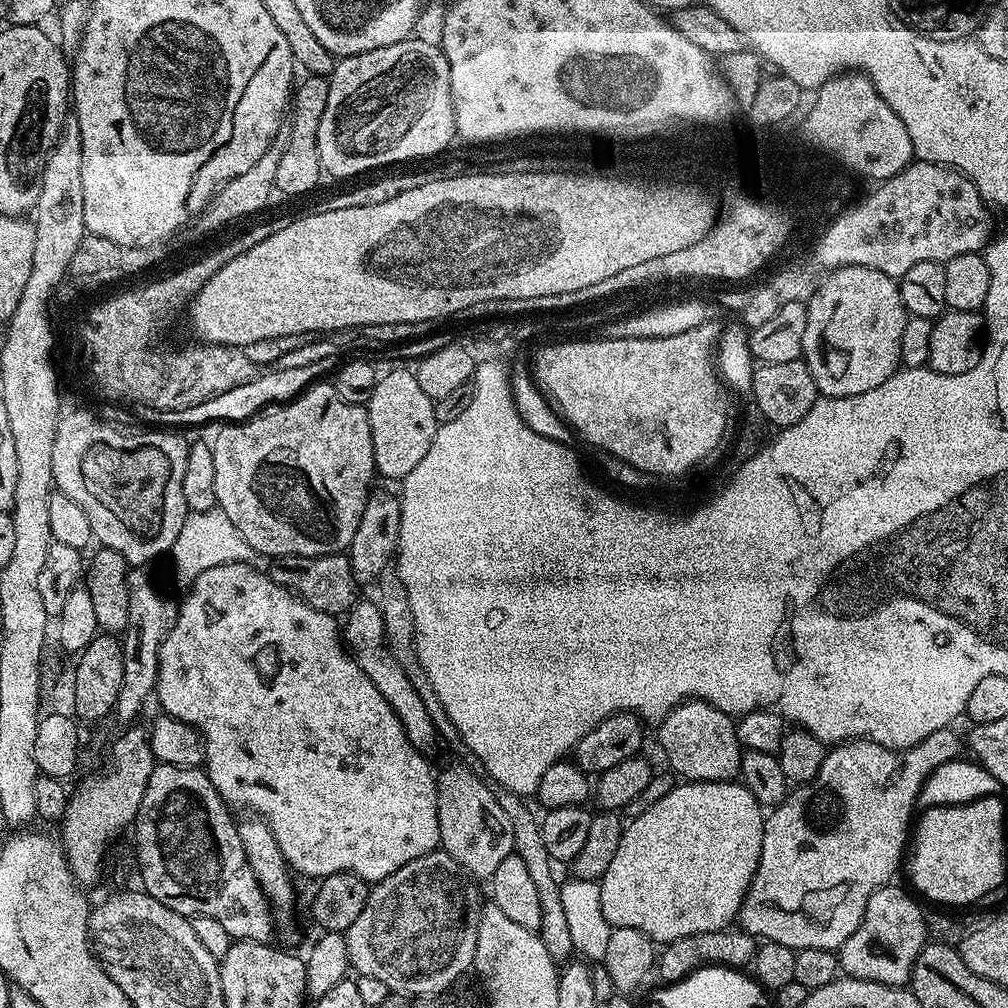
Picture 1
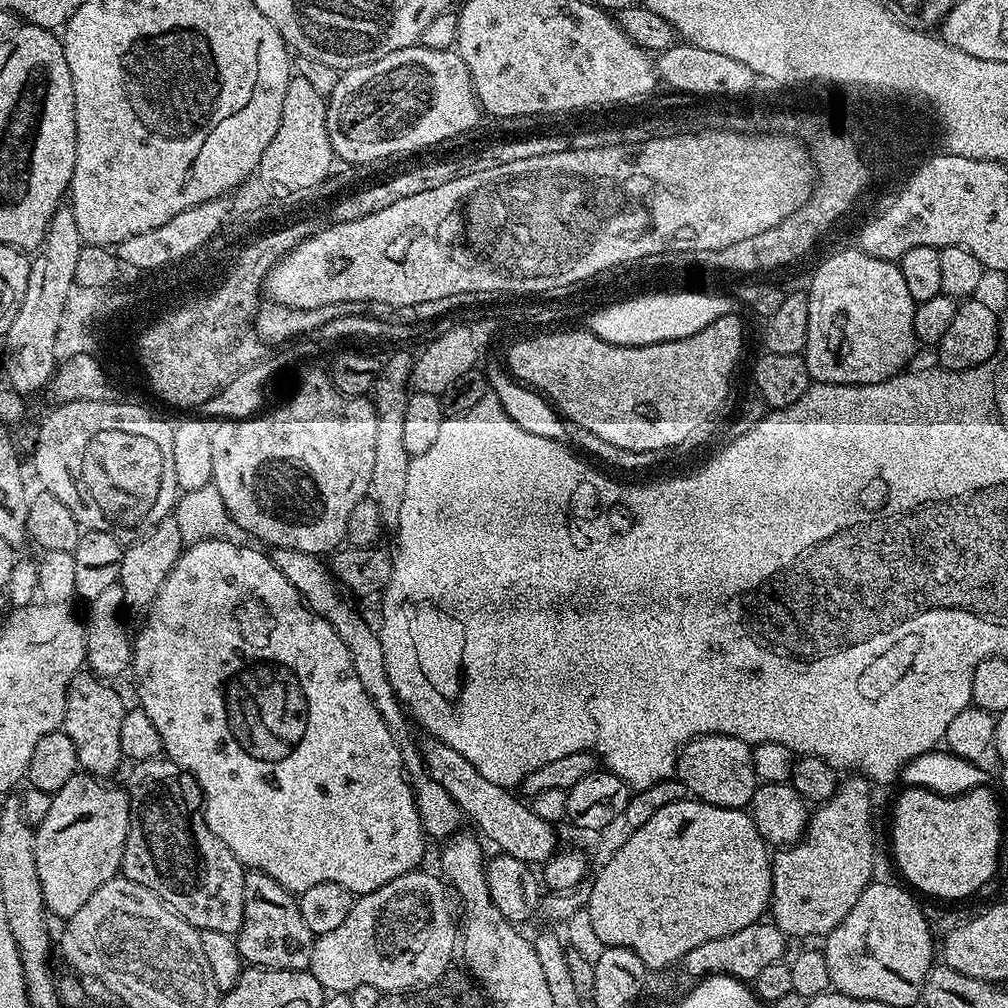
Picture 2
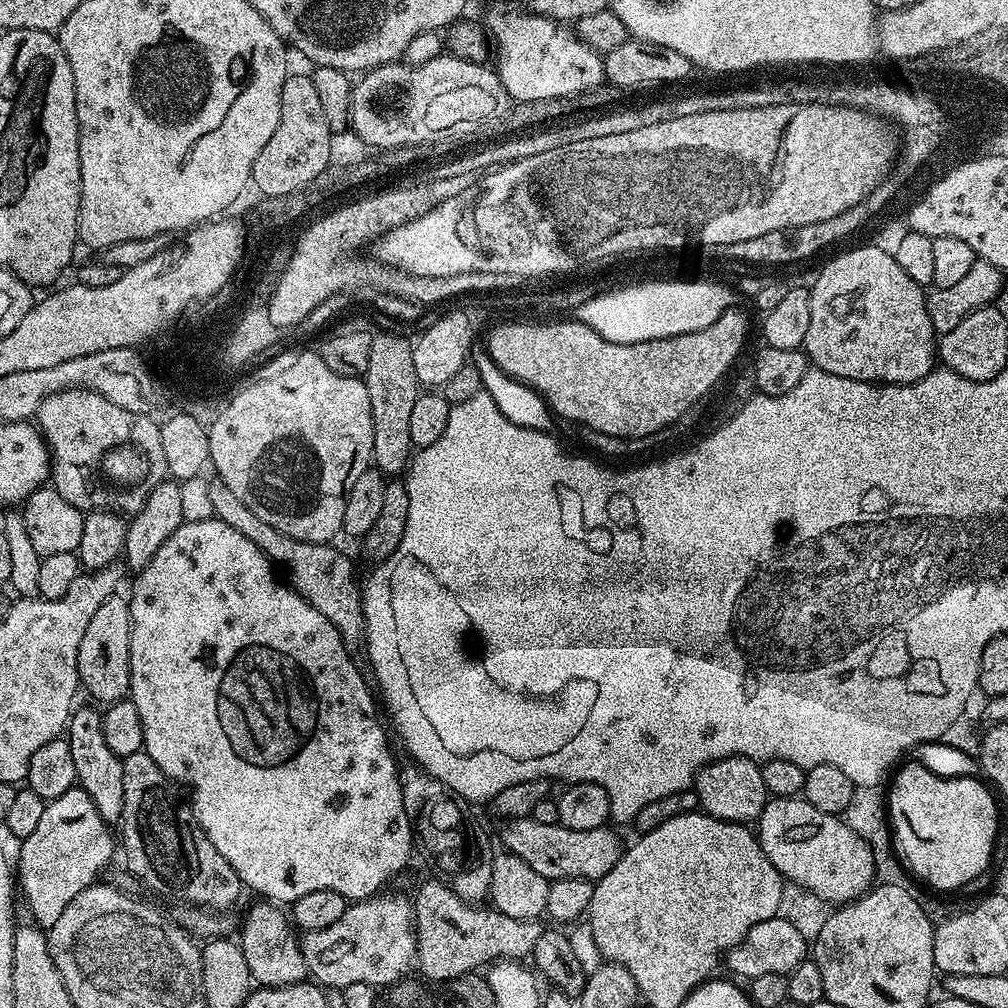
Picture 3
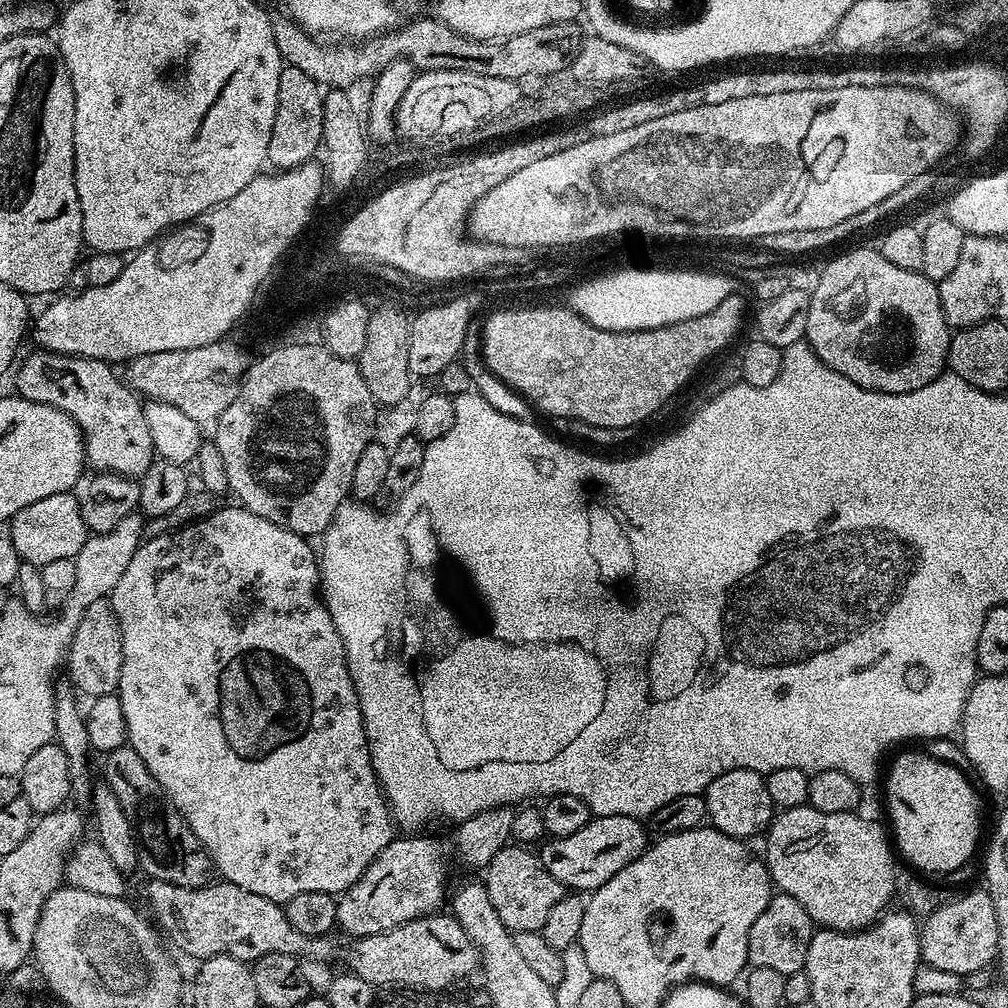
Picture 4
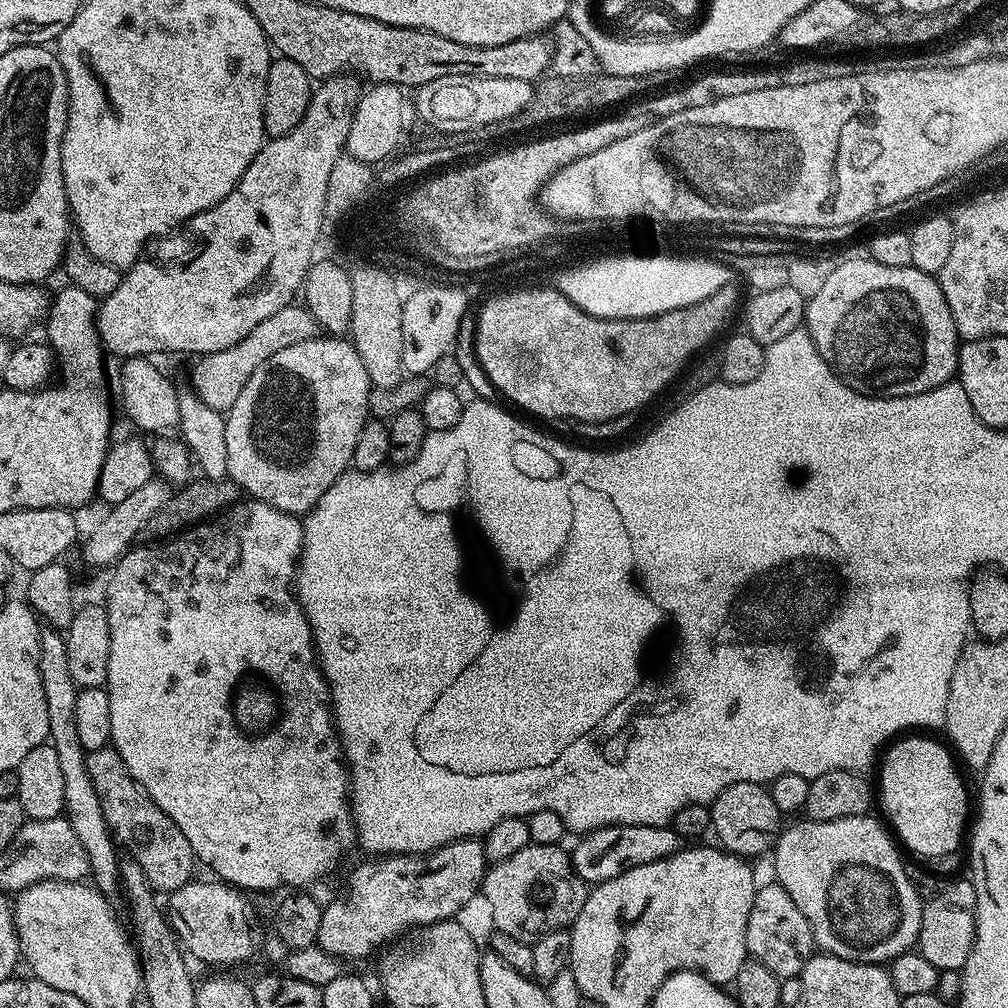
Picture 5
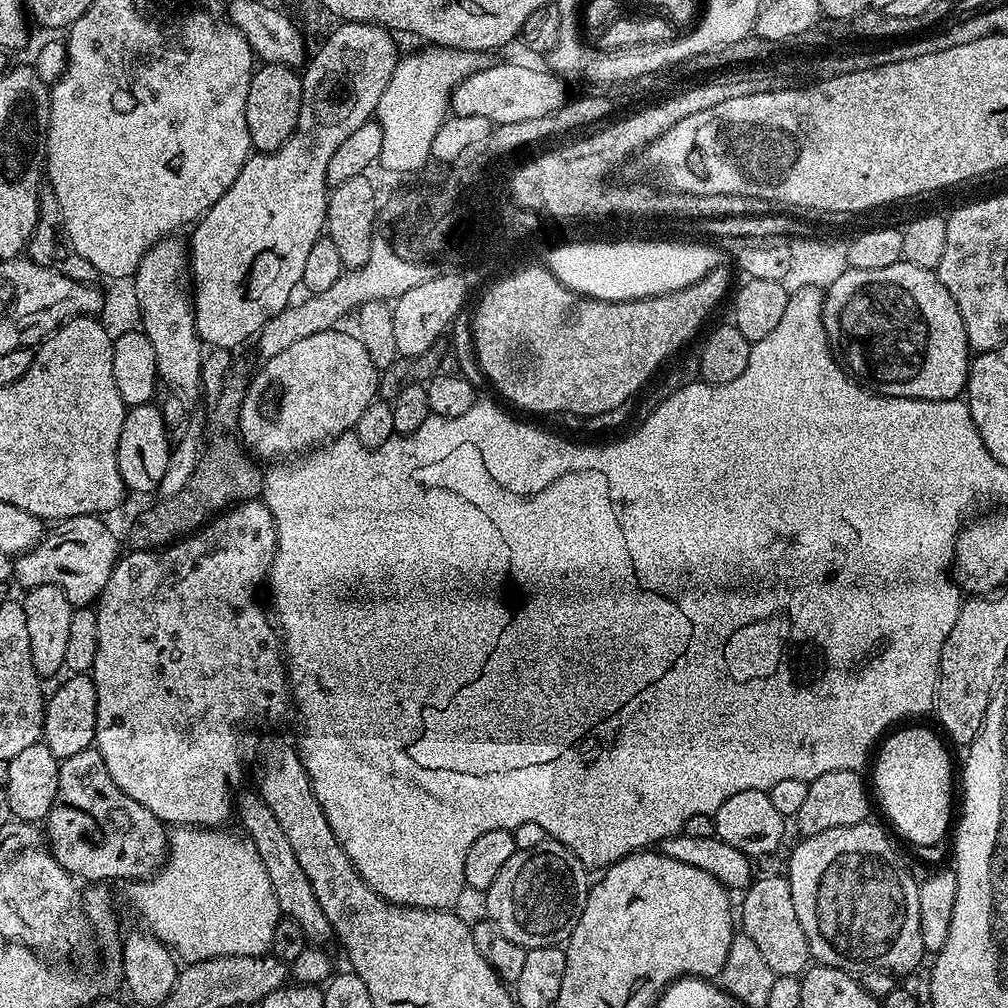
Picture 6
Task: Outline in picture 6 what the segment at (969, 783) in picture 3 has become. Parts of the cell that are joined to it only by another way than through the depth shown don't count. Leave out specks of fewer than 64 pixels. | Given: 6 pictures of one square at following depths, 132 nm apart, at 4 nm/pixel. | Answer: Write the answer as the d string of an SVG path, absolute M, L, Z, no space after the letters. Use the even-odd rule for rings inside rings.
M908 726L897 727L891 734L883 737L871 765L871 783L874 785L875 799L876 796L880 799L897 834L912 844L928 848L931 844L938 843L947 832L949 835L950 825L954 820L952 760L948 757L949 745L943 739L940 741L930 729L904 727Z

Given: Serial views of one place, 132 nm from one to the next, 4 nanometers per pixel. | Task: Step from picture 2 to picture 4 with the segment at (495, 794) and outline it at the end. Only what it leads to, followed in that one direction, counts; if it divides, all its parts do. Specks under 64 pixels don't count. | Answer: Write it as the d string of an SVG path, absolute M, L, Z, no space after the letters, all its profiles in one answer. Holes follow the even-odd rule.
M597 816L574 834L549 839L543 845L545 848L539 849L540 861L544 869L565 889L591 894L610 882L618 870L626 870L630 862L634 862L646 851L650 843L650 832L645 825L644 829L640 824L643 823L635 816Z

